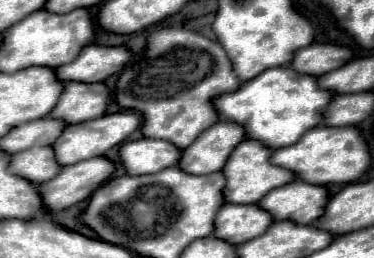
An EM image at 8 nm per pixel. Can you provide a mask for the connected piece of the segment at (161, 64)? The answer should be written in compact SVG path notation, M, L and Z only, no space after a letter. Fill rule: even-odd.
M165 28L153 32L147 38L147 54L125 68L117 80L115 96L119 106L137 110L145 116L143 134L147 138L169 140L179 148L189 146L197 134L203 134L213 122L219 122L209 106L213 94L225 94L225 90L237 90L237 74L225 58L219 42L213 42L197 32L183 28Z

